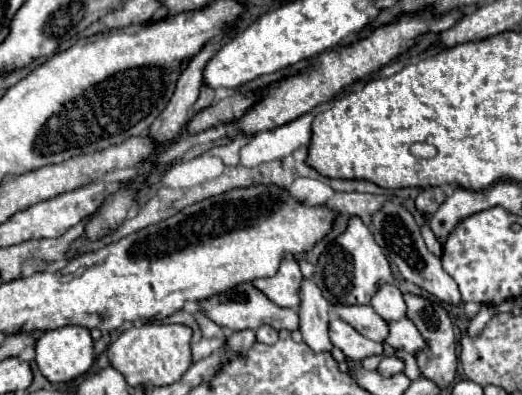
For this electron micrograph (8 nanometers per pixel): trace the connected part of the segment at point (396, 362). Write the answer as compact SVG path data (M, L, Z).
M383 357L383 361L379 363L379 373L383 375L383 377L391 377L391 375L397 375L397 373L401 373L405 369L405 363L403 363L403 359L397 359L397 357Z

